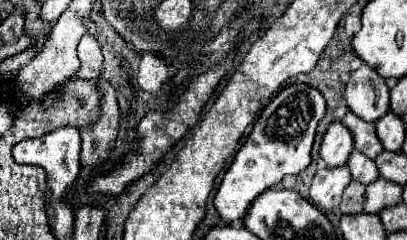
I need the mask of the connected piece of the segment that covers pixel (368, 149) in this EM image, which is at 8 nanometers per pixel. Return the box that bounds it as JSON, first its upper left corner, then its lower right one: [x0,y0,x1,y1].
[342,112,384,158]

